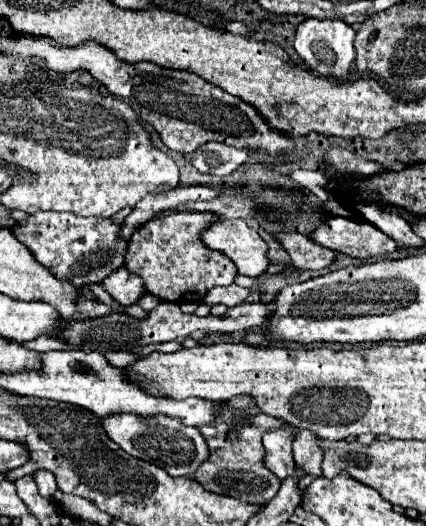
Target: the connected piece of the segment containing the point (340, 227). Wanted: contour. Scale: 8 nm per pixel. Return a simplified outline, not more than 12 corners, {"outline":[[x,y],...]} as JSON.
{"outline":[[330,217],[310,239],[356,259],[388,255],[396,241],[366,221]]}

